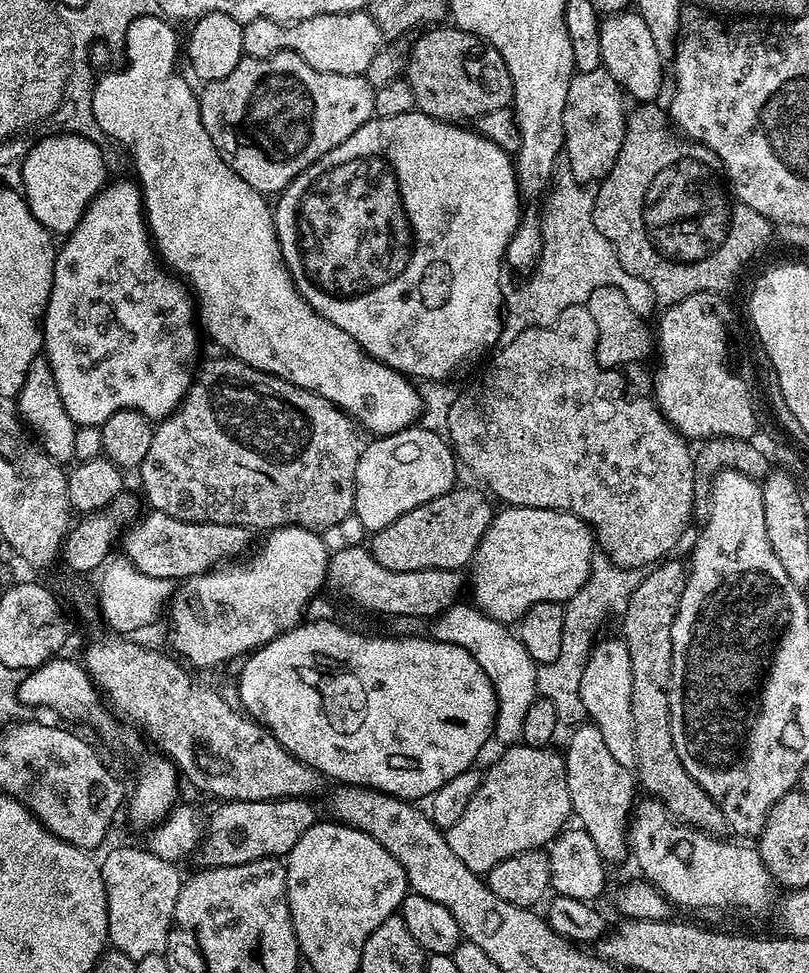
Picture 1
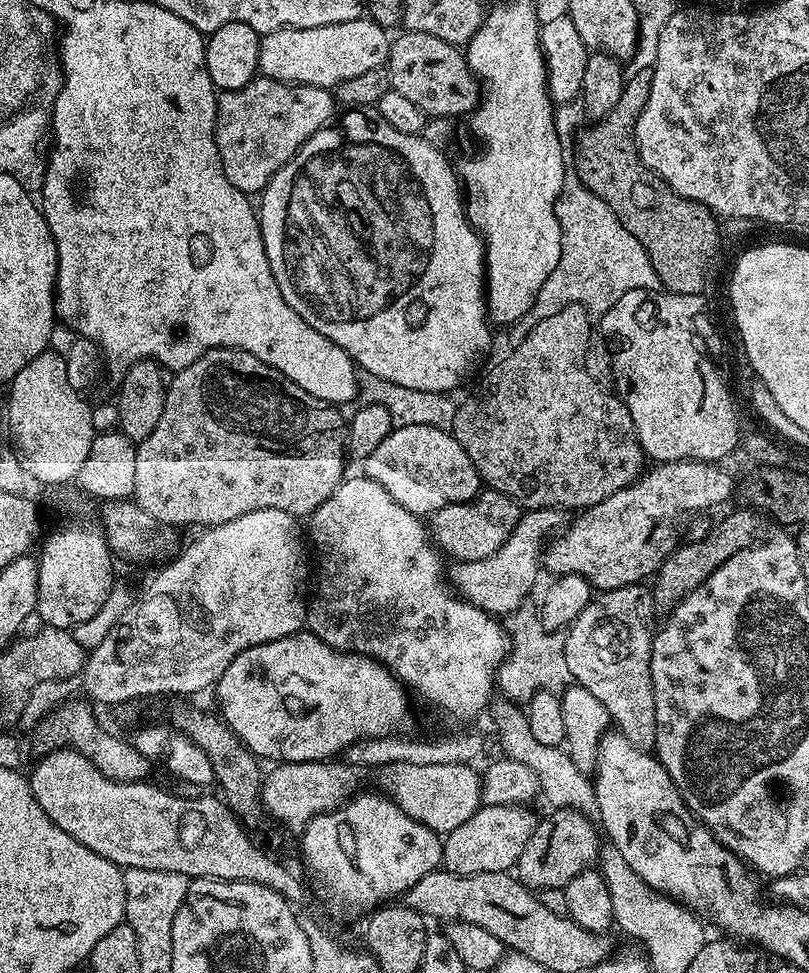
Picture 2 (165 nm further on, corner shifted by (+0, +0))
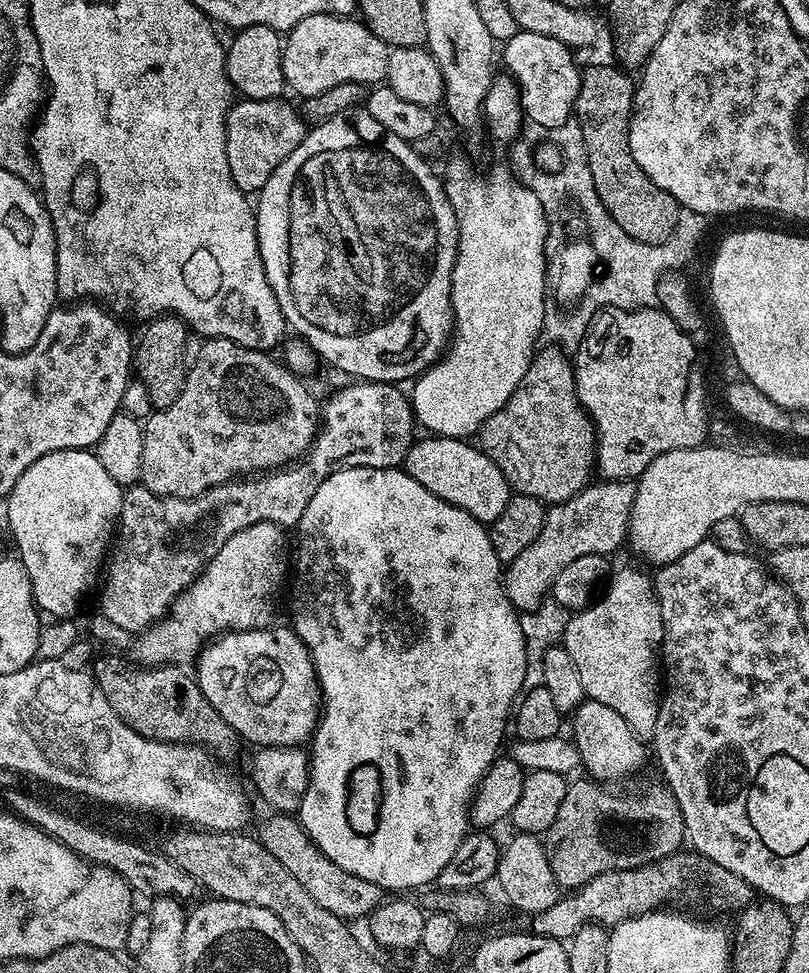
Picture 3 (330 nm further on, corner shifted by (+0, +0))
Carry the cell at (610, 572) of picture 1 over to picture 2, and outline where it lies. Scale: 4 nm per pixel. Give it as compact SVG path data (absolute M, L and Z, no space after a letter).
M525 606L503 617L504 630L510 641L508 659L500 666L496 676L499 691L507 700L521 706L527 705L530 698L539 692L563 693L573 683L570 670L566 666L564 641L561 633L549 628L540 621L535 607Z

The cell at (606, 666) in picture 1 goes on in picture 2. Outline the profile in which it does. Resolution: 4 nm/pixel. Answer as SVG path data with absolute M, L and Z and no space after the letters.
M643 583L628 584L625 588L593 595L586 610L578 614L578 618L563 637L566 666L573 681L590 690L590 694L594 694L594 698L598 698L598 702L606 706L609 721L614 725L615 731L621 732L630 742L630 746L642 752L652 752L656 746L654 690L650 674L654 628L648 625L652 620L652 612L654 613L654 605L651 591Z

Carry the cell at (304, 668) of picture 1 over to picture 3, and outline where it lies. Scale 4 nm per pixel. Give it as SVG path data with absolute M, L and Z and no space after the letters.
M276 627L220 633L200 649L194 661L194 675L210 706L230 722L241 741L249 740L260 748L295 748L307 745L316 731L316 721L322 711L320 684L316 681L312 655L302 638L291 627Z

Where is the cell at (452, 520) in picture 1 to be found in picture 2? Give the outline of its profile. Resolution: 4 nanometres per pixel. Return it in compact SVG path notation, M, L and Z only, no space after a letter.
M482 490L474 500L461 504L442 506L430 517L430 535L433 544L445 557L453 556L453 561L478 562L478 558L490 558L514 534L522 509L509 496L501 492Z

